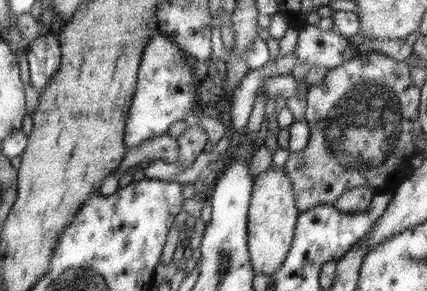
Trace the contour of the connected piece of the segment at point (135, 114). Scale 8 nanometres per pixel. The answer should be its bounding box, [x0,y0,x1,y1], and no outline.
[125,32,195,147]

